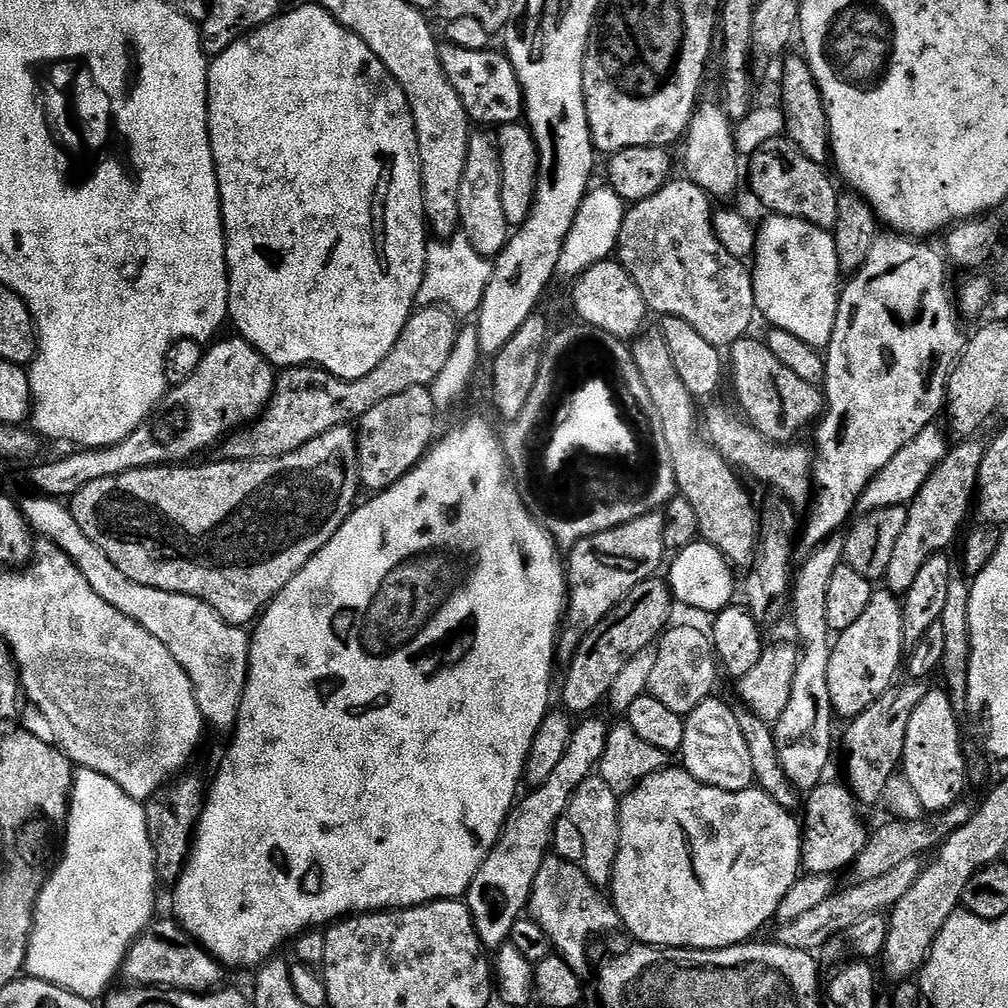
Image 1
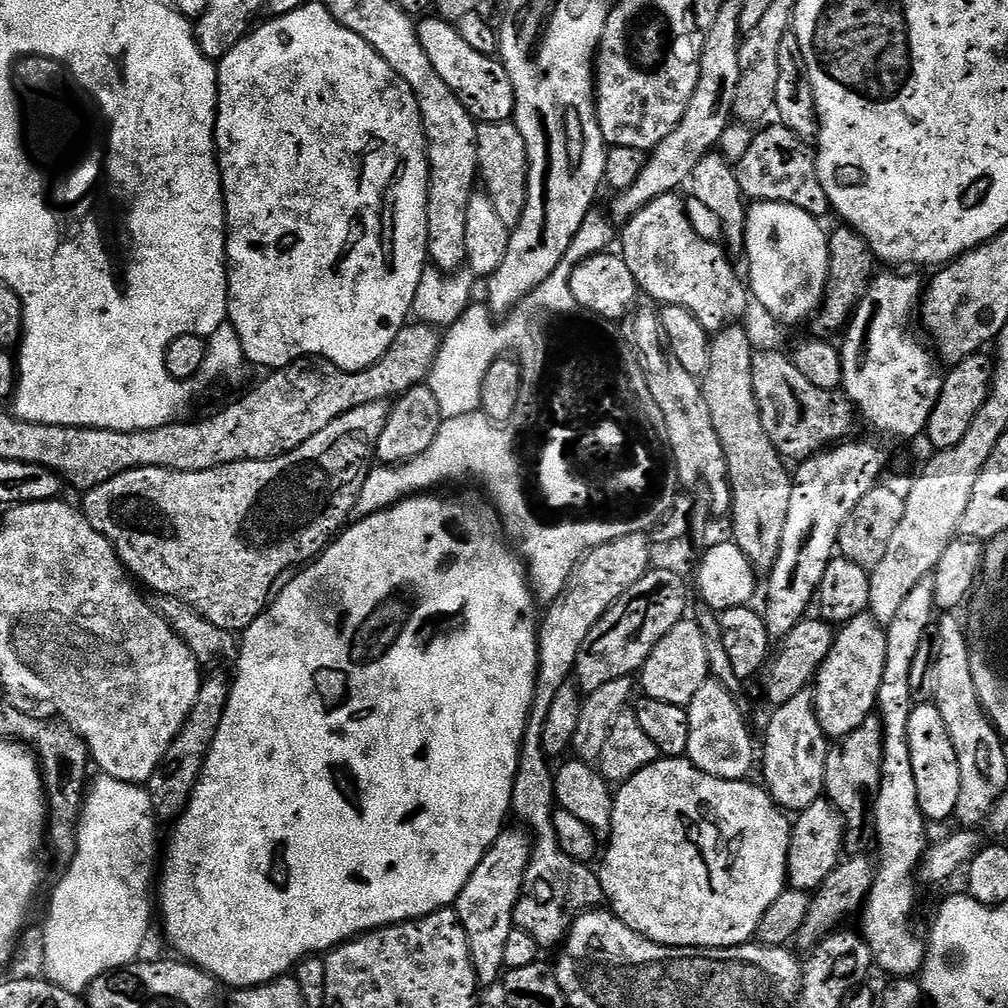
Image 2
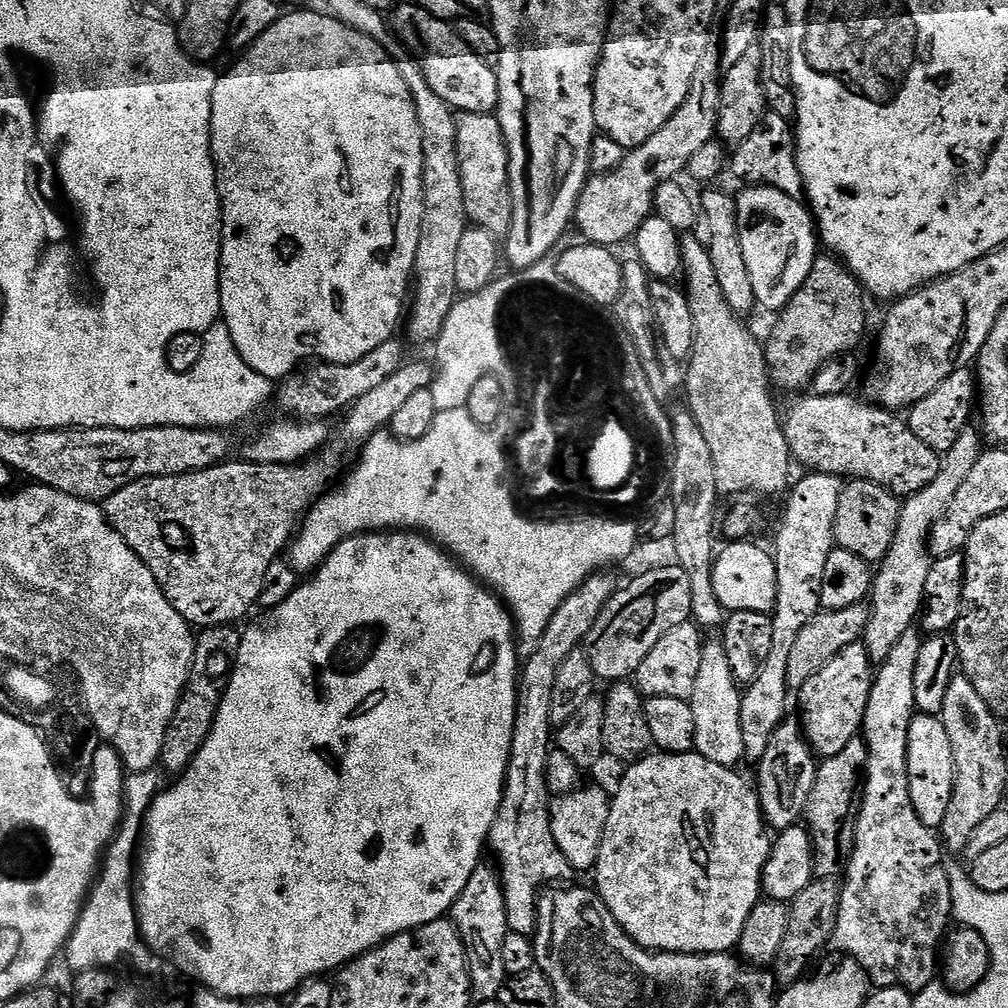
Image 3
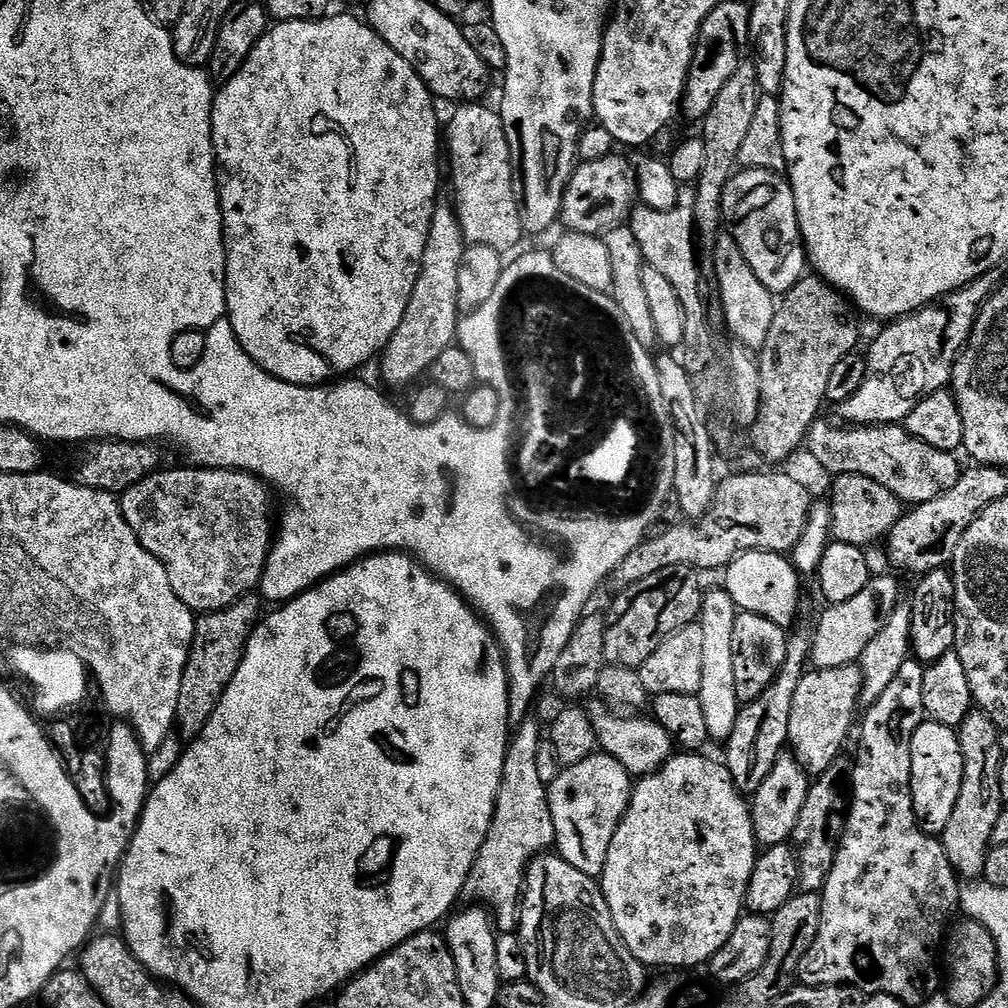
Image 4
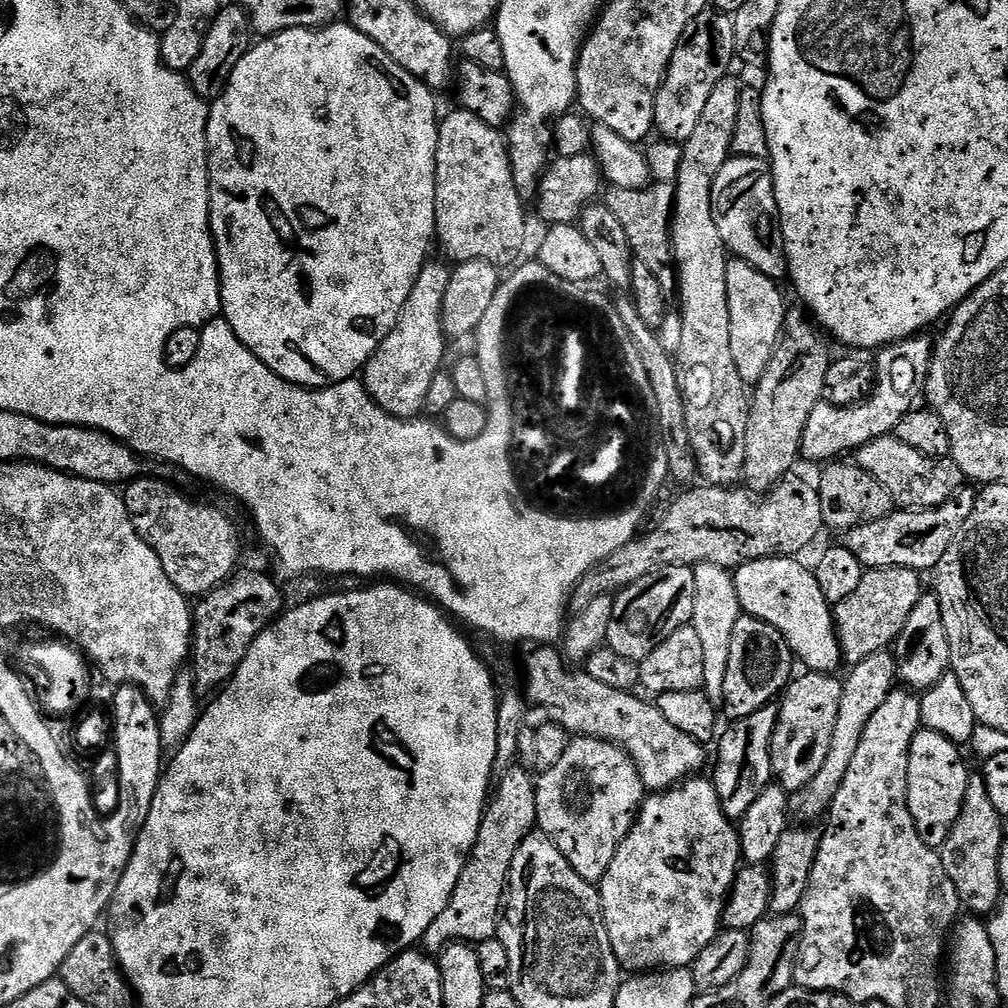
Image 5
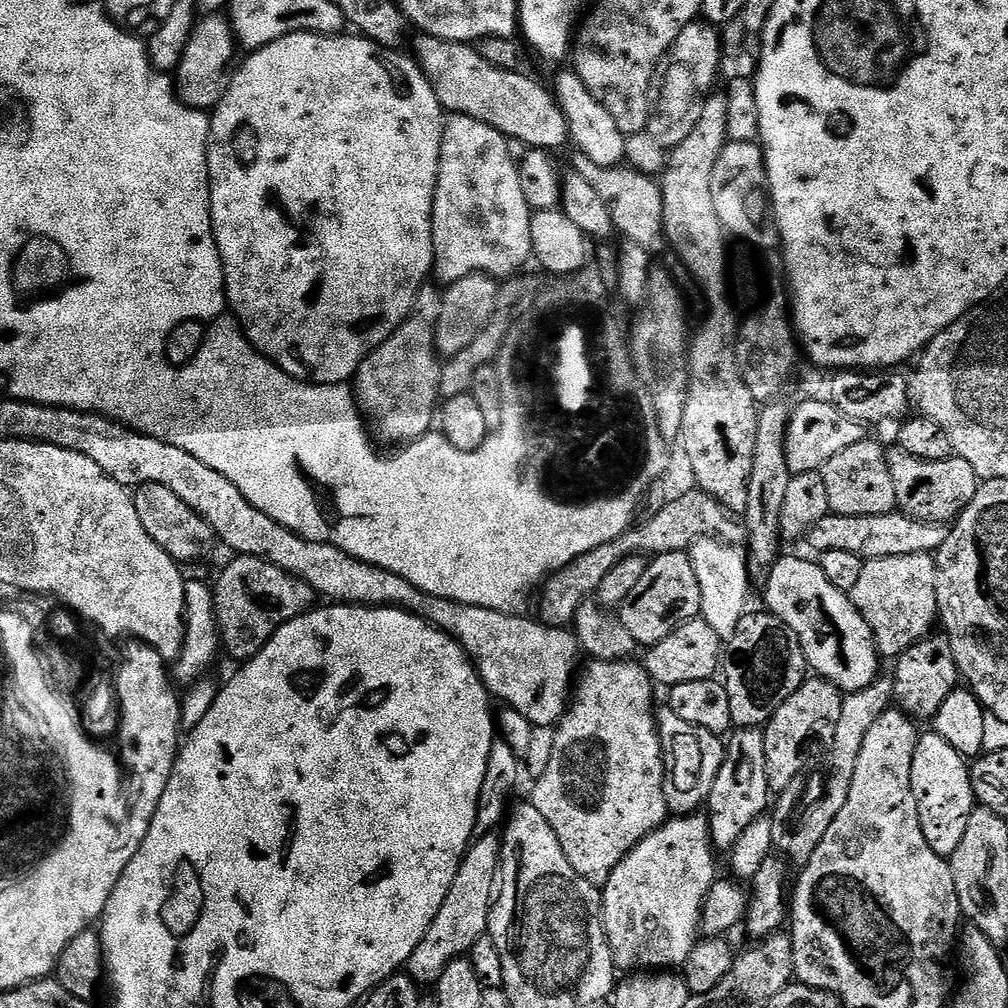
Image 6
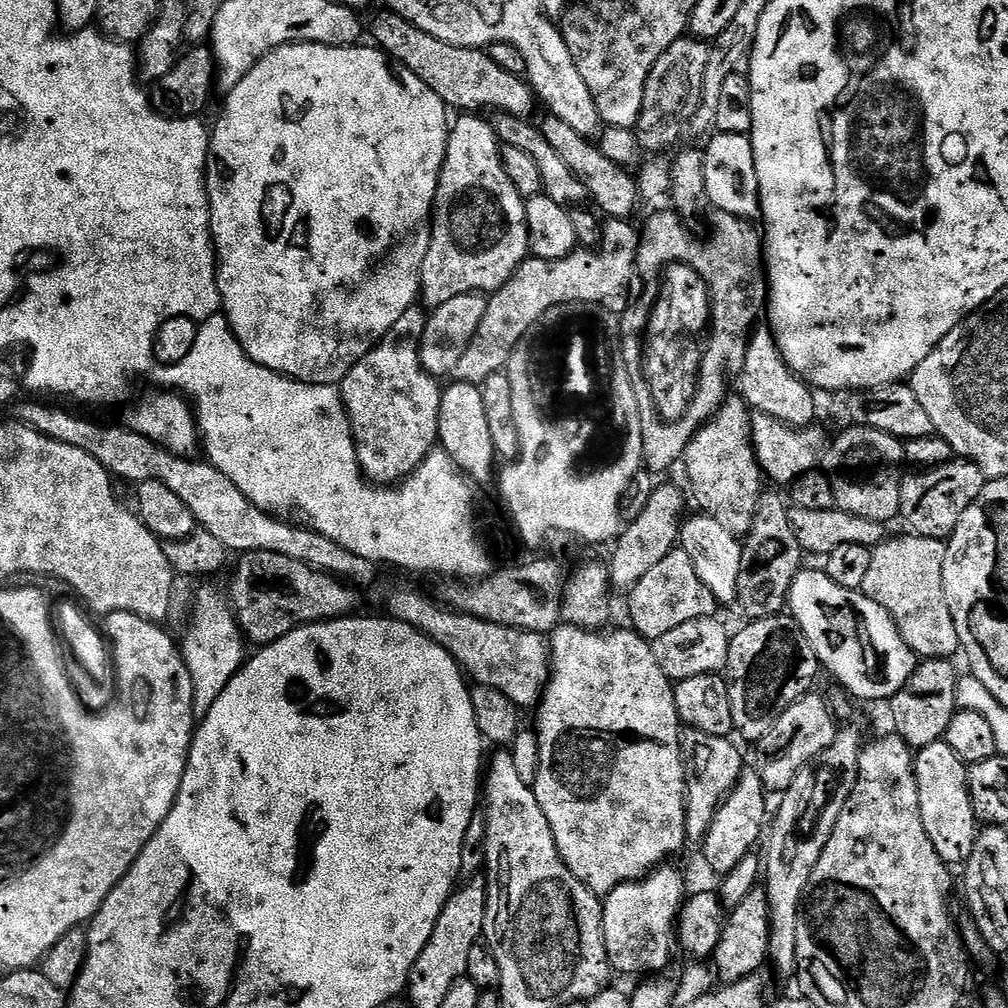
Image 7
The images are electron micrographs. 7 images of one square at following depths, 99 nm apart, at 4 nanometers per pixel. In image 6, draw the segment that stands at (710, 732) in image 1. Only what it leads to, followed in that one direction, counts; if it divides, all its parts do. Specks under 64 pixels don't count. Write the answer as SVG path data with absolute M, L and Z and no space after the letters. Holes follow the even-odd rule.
M714 538L695 540L690 549L694 574L698 574L698 590L702 590L700 616L710 625L721 641L727 642L738 630L738 622L749 611L748 562L739 547L723 544Z

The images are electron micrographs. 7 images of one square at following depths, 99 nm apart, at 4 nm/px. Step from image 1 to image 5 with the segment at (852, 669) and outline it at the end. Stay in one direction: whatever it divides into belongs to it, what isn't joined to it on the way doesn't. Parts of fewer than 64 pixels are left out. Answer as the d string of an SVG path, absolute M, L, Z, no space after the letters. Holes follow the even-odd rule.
M811 670L805 673L805 676L797 675L784 689L772 739L772 774L789 793L810 786L818 770L822 770L822 762L826 762L826 754L830 754L834 722L838 722L838 706L842 706L844 693L839 675Z

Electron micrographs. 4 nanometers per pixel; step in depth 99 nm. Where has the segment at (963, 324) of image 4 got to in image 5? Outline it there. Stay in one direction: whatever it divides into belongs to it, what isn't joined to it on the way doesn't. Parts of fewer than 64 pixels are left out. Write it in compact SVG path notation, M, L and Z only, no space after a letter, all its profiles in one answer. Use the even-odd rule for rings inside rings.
M917 334L908 340L897 340L875 353L874 387L867 400L847 408L827 402L814 406L804 431L802 456L805 461L808 459L832 462L843 457L840 456L843 452L855 453L856 449L866 446L866 442L874 442L874 438L895 433L898 422L902 422L904 415L912 411L917 403L916 395L921 395L922 386L928 380L934 344L926 337L927 335Z

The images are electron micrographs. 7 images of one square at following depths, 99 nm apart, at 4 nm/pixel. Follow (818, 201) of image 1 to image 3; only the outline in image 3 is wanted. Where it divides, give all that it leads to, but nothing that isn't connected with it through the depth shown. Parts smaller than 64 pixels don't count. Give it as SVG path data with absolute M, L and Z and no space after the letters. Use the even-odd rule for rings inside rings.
M764 113L754 134L750 134L750 138L746 138L746 142L742 142L742 146L731 153L730 172L731 168L738 179L745 180L745 185L782 190L782 194L797 198L805 195L804 179L796 157L796 134L789 117L782 114Z

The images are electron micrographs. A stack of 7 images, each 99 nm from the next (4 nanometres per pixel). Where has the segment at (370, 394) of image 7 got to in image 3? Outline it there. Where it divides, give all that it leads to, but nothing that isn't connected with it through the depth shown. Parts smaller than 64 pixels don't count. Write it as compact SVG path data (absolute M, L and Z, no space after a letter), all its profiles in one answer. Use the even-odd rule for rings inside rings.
M401 59L399 66L402 78L406 78L406 86L412 91L424 139L424 226L416 255L414 299L406 320L407 339L416 344L431 345L439 339L447 315L458 299L458 250L470 221L464 201L464 177L460 175L460 163L456 157L454 109L428 88L426 74L415 59Z

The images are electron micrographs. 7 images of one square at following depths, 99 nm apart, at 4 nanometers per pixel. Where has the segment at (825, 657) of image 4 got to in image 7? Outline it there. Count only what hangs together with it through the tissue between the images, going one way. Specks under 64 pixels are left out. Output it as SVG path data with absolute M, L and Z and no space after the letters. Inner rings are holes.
M903 534L886 538L872 549L870 571L859 591L869 596L894 618L898 634L920 658L952 658L961 651L958 630L946 602L942 570L946 562L945 541Z

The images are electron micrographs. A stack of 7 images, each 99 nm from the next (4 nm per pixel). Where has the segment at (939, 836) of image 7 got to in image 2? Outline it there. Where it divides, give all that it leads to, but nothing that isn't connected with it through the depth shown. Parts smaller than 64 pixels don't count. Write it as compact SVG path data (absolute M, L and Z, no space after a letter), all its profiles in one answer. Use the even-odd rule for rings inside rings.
M935 703L916 704L910 714L910 762L914 766L914 783L918 786L918 806L922 810L925 821L949 820L956 815L958 806L958 754L954 754L954 742L950 742L950 734L946 730L946 722L942 722L942 714L938 714Z

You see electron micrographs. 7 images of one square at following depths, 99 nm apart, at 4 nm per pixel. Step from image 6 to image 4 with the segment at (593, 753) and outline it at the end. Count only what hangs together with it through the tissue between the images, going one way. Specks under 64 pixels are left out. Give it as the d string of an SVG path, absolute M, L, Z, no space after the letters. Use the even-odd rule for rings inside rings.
M603 754L582 758L582 762L569 768L561 767L552 783L547 785L550 818L554 822L556 835L554 848L563 860L574 866L574 870L582 870L582 874L593 878L603 876L610 842L614 842L614 834L626 814L633 787L634 777L624 769L622 762L618 762L613 756Z

